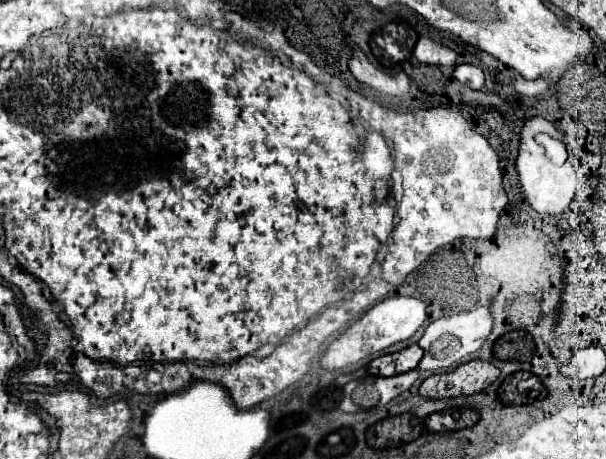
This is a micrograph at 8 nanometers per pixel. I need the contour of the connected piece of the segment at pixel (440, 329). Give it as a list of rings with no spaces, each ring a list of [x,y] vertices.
[[[478,307],[474,311],[460,311],[442,319],[436,319],[428,325],[428,329],[424,331],[422,339],[418,341],[418,345],[424,349],[424,357],[418,365],[418,369],[426,369],[426,371],[436,371],[436,369],[446,369],[454,363],[460,361],[460,357],[466,357],[474,351],[478,351],[486,337],[492,331],[492,315],[488,311],[488,307]]]

